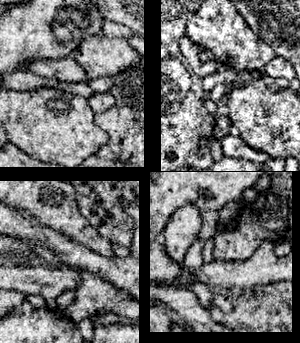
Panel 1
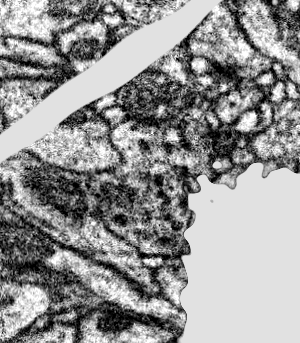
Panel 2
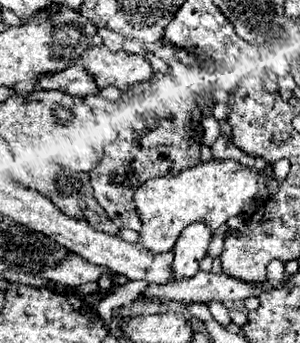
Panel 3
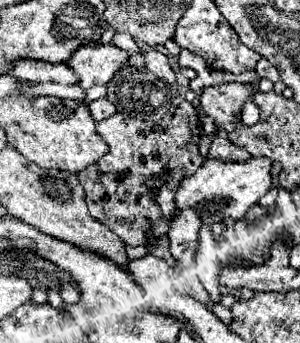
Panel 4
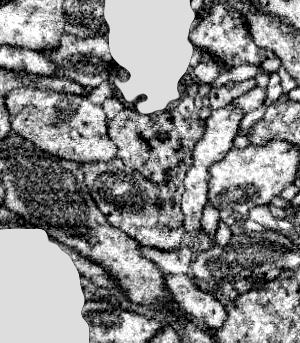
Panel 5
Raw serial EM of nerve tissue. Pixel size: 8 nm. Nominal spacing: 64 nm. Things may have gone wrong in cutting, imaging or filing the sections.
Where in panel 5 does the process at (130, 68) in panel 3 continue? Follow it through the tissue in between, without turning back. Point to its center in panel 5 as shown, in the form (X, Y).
(87, 61)

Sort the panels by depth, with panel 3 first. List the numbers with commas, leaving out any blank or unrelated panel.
3, 1, 4, 2, 5

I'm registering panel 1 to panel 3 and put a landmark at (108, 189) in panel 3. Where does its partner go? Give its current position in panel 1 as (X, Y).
(92, 200)

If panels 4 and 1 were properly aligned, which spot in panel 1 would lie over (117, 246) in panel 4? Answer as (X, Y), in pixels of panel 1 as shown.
(112, 252)

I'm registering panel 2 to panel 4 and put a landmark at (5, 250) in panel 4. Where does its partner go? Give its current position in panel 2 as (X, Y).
(16, 255)

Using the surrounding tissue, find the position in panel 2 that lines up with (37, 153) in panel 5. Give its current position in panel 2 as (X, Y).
(42, 160)

